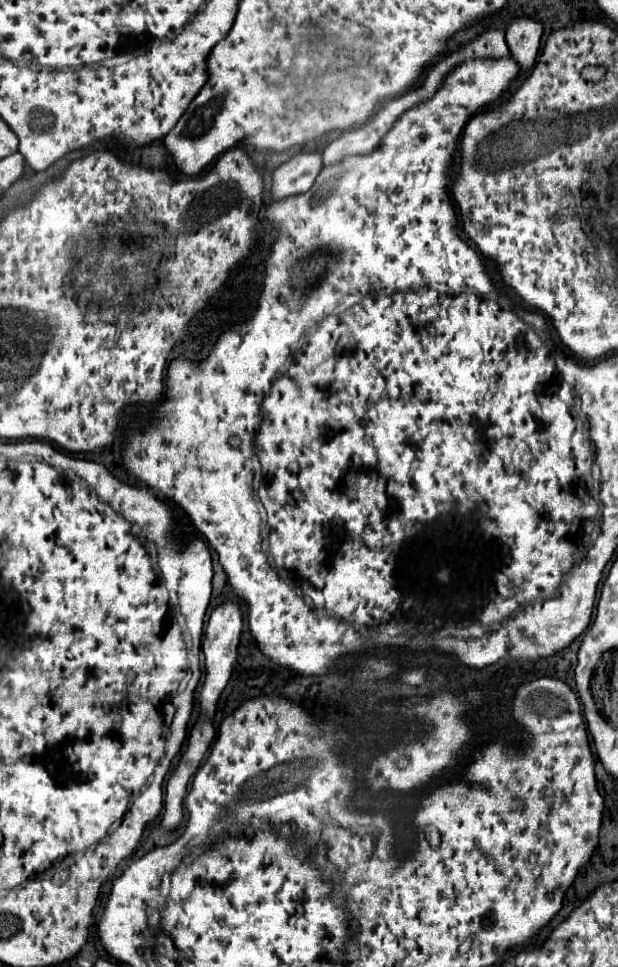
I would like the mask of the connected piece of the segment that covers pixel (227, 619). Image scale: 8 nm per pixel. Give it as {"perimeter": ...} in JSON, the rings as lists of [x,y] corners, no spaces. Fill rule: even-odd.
{"perimeter":[[[224,601],[222,605],[218,605],[206,625],[206,633],[202,637],[202,653],[204,653],[204,667],[206,667],[206,679],[200,691],[200,711],[208,713],[210,717],[214,717],[214,709],[218,703],[220,693],[224,691],[230,675],[232,675],[232,667],[236,663],[236,655],[238,655],[238,643],[240,643],[240,633],[242,633],[242,609],[238,601]]]}

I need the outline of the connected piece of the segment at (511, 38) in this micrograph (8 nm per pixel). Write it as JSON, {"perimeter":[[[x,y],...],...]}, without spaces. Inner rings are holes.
{"perimeter":[[[516,17],[506,29],[506,41],[510,53],[522,69],[530,69],[538,57],[542,37],[542,23],[532,17]]]}

